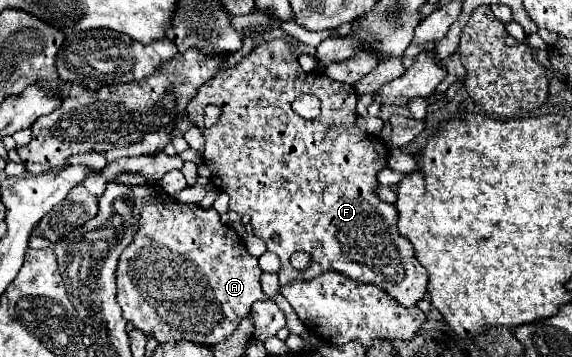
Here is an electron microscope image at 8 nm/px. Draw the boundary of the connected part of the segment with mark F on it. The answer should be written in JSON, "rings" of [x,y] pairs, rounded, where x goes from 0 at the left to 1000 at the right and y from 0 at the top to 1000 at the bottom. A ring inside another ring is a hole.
{"rings":[[[476,112],[476,118],[465,118],[465,123],[458,123],[458,129],[448,129],[448,134],[444,134],[434,157],[427,157],[409,190],[385,202],[381,213],[374,213],[371,224],[364,224],[360,235],[350,241],[350,252],[343,258],[343,269],[336,275],[336,286],[325,297],[332,331],[343,342],[343,353],[346,353],[346,359],[357,353],[357,303],[360,303],[364,291],[378,291],[378,297],[388,308],[381,342],[378,342],[371,359],[357,359],[360,415],[357,415],[357,426],[353,426],[353,443],[357,443],[357,459],[371,476],[367,504],[371,504],[371,515],[374,515],[378,527],[381,527],[381,504],[385,504],[385,532],[402,549],[399,583],[402,583],[406,594],[413,594],[416,605],[434,605],[434,599],[437,599],[437,627],[441,627],[441,639],[444,639],[444,655],[465,678],[465,689],[469,689],[472,706],[486,711],[486,723],[490,723],[490,756],[486,756],[490,801],[500,801],[503,790],[514,790],[514,784],[538,784],[538,779],[549,779],[549,773],[556,773],[556,768],[563,768],[563,762],[584,756],[584,762],[594,762],[594,768],[601,768],[601,773],[608,773],[608,779],[615,779],[615,784],[626,784],[626,790],[650,790],[650,796],[671,807],[678,824],[685,824],[685,835],[692,835],[699,852],[706,852],[706,857],[724,857],[724,852],[731,852],[731,846],[745,829],[748,762],[745,762],[745,751],[727,728],[724,695],[720,695],[717,672],[710,672],[710,667],[699,661],[699,650],[696,650],[696,633],[692,633],[692,622],[696,622],[696,588],[692,588],[692,577],[689,577],[689,571],[675,571],[675,566],[668,566],[668,560],[657,549],[657,527],[661,527],[657,493],[661,493],[664,476],[678,471],[678,431],[682,431],[682,420],[678,420],[675,398],[668,398],[664,381],[650,381],[650,375],[643,375],[643,370],[636,370],[636,364],[629,364],[629,359],[622,353],[626,319],[622,319],[622,252],[619,252],[619,241],[612,241],[612,235],[594,235],[594,230],[587,230],[587,224],[580,224],[580,218],[573,218],[573,213],[566,213],[566,207],[559,207],[559,202],[531,202],[531,196],[524,190],[524,179],[521,179],[521,157],[524,157],[524,146],[514,140],[500,112]],[[524,263],[549,263],[549,269],[556,269],[556,275],[563,280],[563,319],[559,319],[556,331],[535,336],[535,331],[524,331],[521,319],[514,319],[514,308],[507,303],[507,291],[510,291],[510,280],[514,280],[517,269],[524,269]],[[514,706],[535,706],[535,711],[542,711],[542,745],[531,751],[531,756],[514,756],[510,739],[507,739],[507,717],[510,717]]]}

